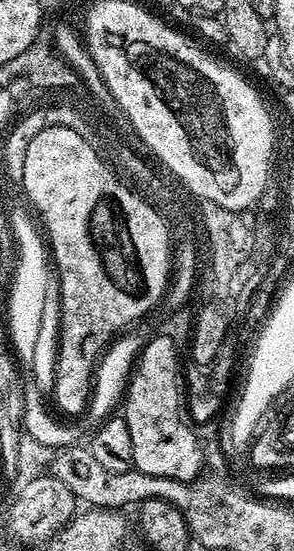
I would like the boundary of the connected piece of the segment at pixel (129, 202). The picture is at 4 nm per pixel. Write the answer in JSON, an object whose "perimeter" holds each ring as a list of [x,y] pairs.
{"perimeter":[[[62,124],[38,128],[35,137],[28,142],[27,153],[20,160],[21,184],[27,198],[34,203],[33,211],[40,217],[48,241],[48,252],[59,280],[61,328],[52,401],[63,412],[63,417],[78,416],[91,407],[91,389],[94,387],[94,373],[99,360],[97,352],[106,335],[149,307],[161,292],[169,238],[158,216],[150,208],[143,207],[129,192],[123,191],[107,175],[102,164],[95,160],[92,146],[80,138],[76,130],[68,130]]]}

